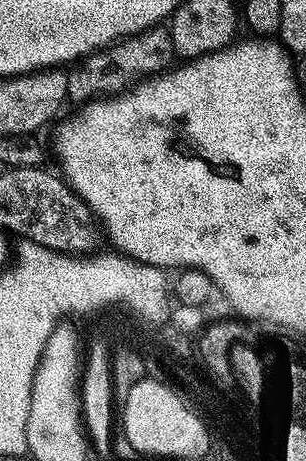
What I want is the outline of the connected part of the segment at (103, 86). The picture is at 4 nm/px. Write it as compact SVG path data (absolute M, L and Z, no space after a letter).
M169 28L146 29L134 37L125 37L123 41L117 41L107 49L100 49L97 53L90 54L81 63L75 64L66 73L68 98L71 102L91 103L105 98L107 95L125 93L139 82L167 72L175 64L175 61L176 54Z

